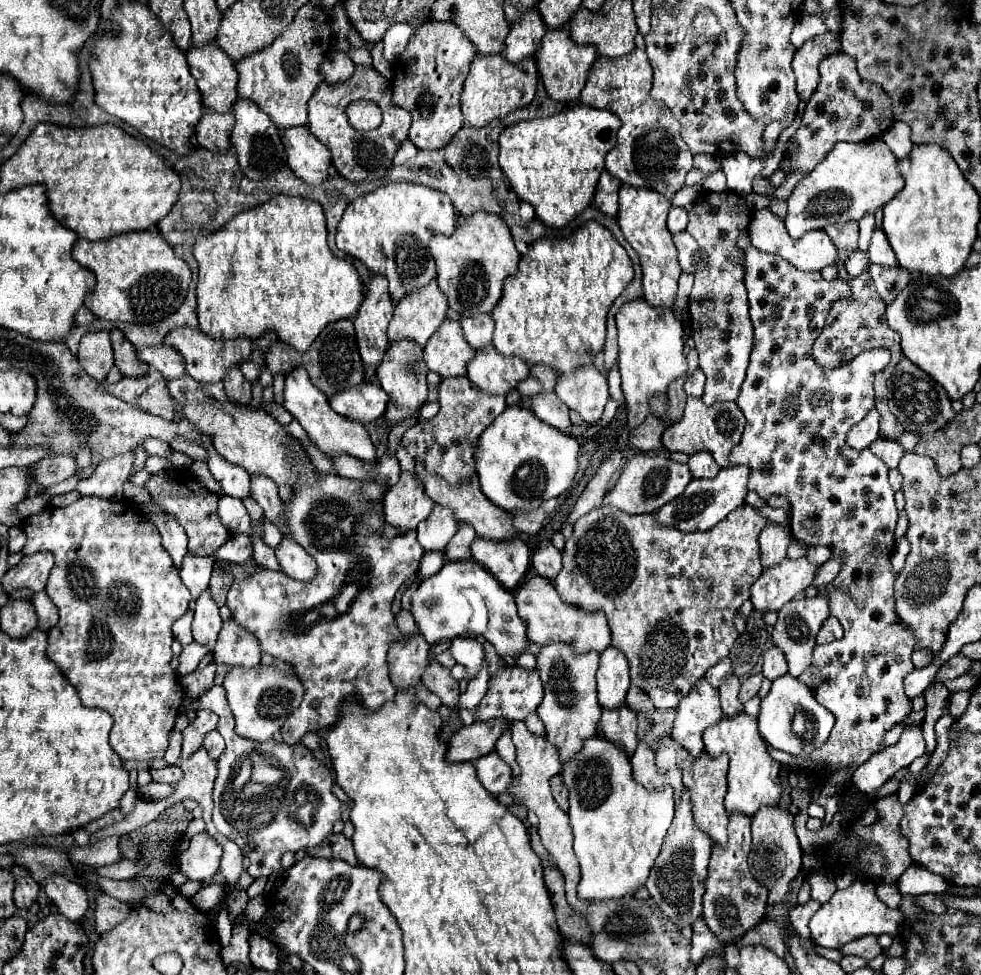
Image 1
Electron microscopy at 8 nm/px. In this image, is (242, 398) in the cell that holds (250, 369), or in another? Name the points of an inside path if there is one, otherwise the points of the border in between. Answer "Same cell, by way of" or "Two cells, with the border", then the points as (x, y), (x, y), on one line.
Two cells, with the border (239, 366), (239, 369), (241, 370), (243, 377), (245, 377), (245, 379), (247, 379), (247, 381), (250, 381), (252, 384)

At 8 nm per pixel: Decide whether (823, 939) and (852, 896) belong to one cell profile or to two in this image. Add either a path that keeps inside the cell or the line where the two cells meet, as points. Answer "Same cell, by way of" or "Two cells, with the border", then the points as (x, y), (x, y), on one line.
Same cell, by way of (830, 930), (840, 912)

